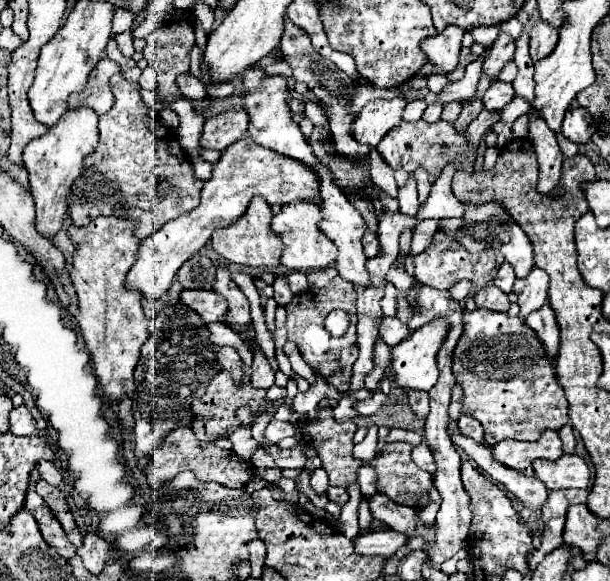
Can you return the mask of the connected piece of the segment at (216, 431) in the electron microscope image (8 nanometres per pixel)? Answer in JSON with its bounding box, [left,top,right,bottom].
[191,370,271,436]

